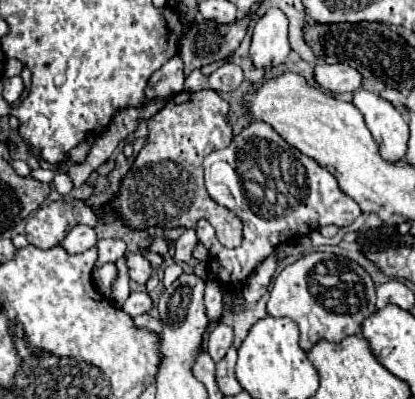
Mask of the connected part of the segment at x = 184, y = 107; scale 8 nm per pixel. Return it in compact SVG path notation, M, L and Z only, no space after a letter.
M182 90L174 94L164 108L148 120L148 140L134 158L128 174L120 180L120 192L104 208L118 214L132 230L146 230L150 226L194 228L198 220L206 218L216 228L218 240L224 246L240 246L240 218L210 198L202 174L204 156L218 148L226 148L234 138L228 112L230 104L216 90Z

